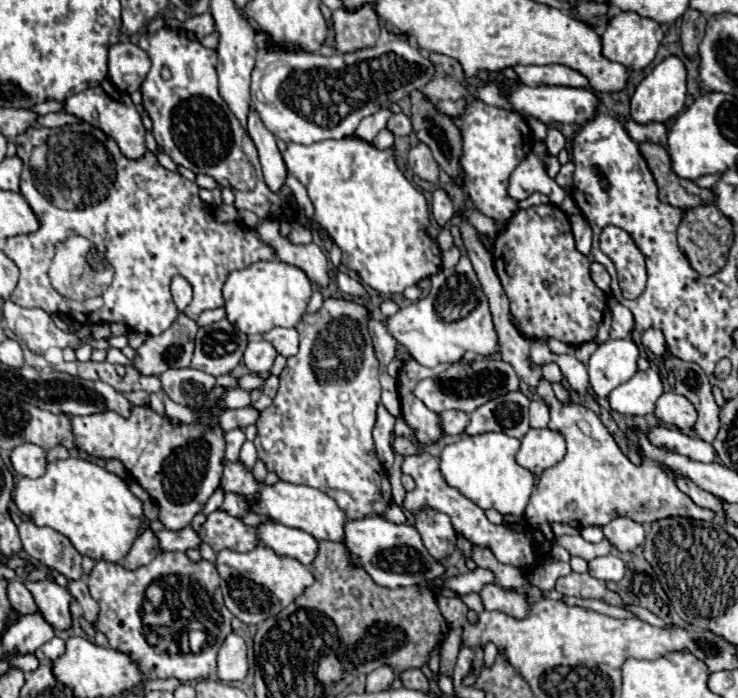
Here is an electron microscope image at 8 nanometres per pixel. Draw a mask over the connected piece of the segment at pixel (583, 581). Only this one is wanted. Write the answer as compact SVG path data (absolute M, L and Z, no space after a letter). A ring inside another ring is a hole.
M570 574L566 578L558 578L556 590L568 596L580 596L580 598L598 598L606 604L624 608L624 600L610 588L606 588L602 582L594 580L588 574Z

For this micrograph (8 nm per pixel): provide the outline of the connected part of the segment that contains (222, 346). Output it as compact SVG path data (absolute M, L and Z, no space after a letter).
M228 320L204 326L196 334L196 350L192 356L192 368L210 376L232 372L242 360L248 338L238 332Z

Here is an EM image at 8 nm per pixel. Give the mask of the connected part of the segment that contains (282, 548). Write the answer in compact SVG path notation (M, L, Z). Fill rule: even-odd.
M258 524L256 536L260 544L272 548L278 556L296 558L304 566L310 566L318 552L318 542L310 534L298 532L298 528L286 528L284 524Z

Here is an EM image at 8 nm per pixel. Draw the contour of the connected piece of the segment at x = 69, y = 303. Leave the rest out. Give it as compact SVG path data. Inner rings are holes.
M76 124L64 128L30 128L28 132L16 136L18 156L24 160L24 170L20 176L20 194L26 198L30 208L34 210L40 228L32 234L12 236L2 244L2 250L8 258L16 262L20 268L20 280L10 300L18 306L26 308L42 308L48 314L66 314L78 324L90 326L96 322L122 322L132 332L142 332L148 336L158 336L176 318L176 306L170 294L170 282L174 276L182 276L194 288L194 298L186 306L186 316L198 320L200 312L220 308L222 306L222 284L226 276L234 270L246 268L258 260L274 260L276 254L270 246L262 244L252 228L246 228L240 222L220 224L204 202L198 198L198 186L186 180L180 174L174 174L162 168L156 162L152 152L146 154L146 160L126 160L114 140L104 136L102 132L94 132L90 124ZM78 234L94 242L94 246L102 246L106 252L106 260L114 268L114 280L102 296L76 302L58 294L48 280L48 266L54 258L56 244L64 238Z

